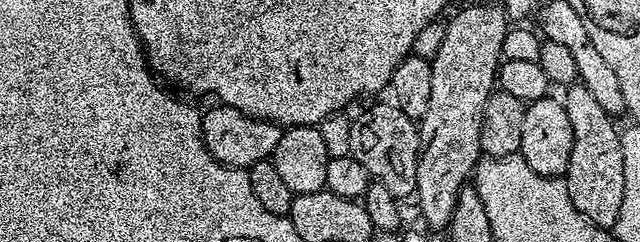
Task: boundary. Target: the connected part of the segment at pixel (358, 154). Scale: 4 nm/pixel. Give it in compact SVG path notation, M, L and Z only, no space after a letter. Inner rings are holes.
M392 102L373 104L361 112L349 128L348 155L354 156L369 171L376 183L387 186L398 198L412 197L417 190L417 163L421 153L418 125Z

